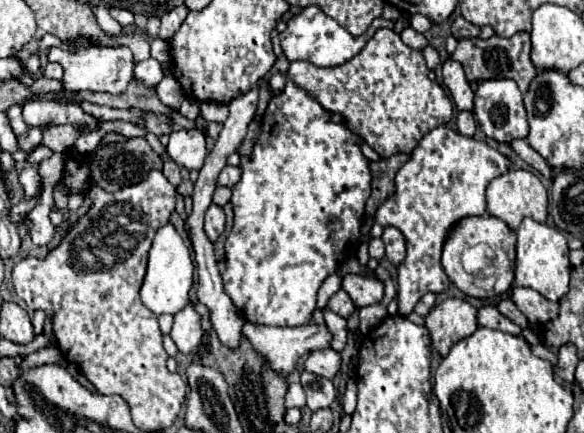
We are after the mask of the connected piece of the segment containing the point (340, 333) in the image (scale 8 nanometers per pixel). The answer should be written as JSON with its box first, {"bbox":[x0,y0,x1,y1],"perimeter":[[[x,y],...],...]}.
{"bbox":[325,312,347,350],"perimeter":[[[325,312],[325,322],[331,326],[331,334],[333,334],[333,350],[343,350],[347,344],[347,322],[341,316],[331,316],[331,312]]]}

